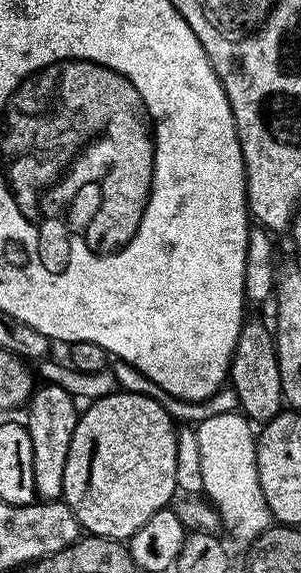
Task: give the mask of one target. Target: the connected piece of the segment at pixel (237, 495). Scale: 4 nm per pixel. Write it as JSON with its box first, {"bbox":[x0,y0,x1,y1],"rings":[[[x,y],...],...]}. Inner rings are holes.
{"bbox":[196,411,271,545],"rings":[[[222,411],[219,415],[210,415],[202,424],[197,424],[196,430],[199,439],[200,464],[203,474],[203,487],[205,498],[217,508],[222,519],[223,528],[234,539],[239,539],[243,545],[254,542],[254,538],[271,526],[270,510],[262,496],[260,479],[256,469],[256,431],[251,420],[245,415],[234,411]]]}

